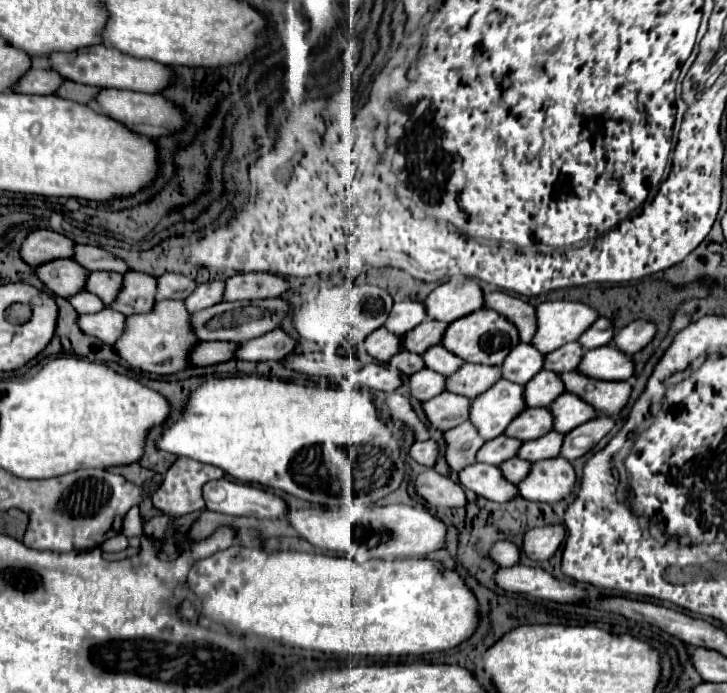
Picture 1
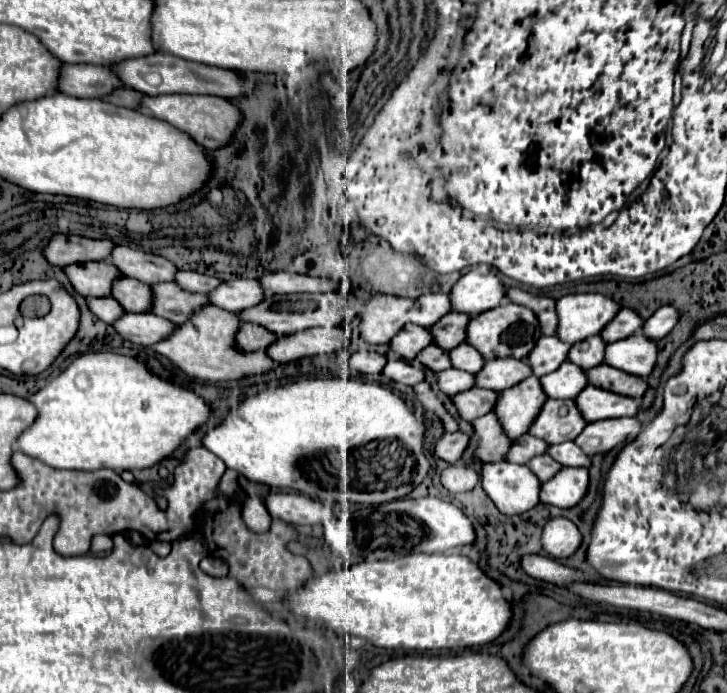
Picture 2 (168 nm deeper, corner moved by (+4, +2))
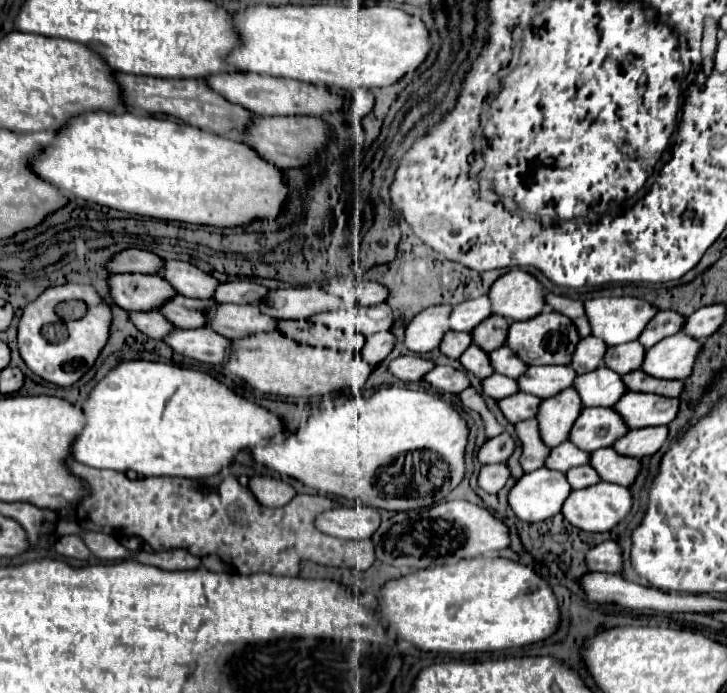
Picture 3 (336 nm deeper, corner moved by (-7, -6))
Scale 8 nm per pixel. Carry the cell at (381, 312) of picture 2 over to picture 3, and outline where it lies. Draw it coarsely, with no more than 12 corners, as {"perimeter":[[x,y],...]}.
{"perimeter":[[451,304],[419,312],[405,330],[413,352],[439,348],[449,332]]}

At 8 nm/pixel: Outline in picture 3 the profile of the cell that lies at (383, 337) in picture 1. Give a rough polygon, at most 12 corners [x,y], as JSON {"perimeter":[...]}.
{"perimeter":[[449,332],[439,350],[459,358],[473,344],[471,332]]}

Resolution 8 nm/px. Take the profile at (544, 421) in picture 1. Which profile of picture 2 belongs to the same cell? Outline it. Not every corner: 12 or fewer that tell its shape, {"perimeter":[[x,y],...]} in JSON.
{"perimeter":[[548,400],[528,434],[558,444],[586,426],[574,400]]}

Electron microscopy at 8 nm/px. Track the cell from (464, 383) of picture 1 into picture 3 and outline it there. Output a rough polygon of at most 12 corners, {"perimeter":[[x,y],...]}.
{"perimeter":[[531,366],[521,392],[551,398],[571,388],[571,366]]}

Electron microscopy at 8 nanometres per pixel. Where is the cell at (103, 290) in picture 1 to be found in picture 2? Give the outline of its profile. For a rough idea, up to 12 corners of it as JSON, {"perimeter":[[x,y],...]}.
{"perimeter":[[134,278],[116,280],[110,296],[126,312],[148,312],[152,292]]}

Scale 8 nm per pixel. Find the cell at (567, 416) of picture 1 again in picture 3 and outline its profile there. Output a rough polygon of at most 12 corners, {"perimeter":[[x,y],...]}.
{"perimeter":[[627,392],[615,406],[629,428],[675,420],[679,398]]}

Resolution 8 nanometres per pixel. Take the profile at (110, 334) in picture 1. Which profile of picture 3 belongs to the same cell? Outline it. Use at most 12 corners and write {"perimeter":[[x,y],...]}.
{"perimeter":[[211,328],[175,330],[165,342],[187,358],[223,364],[227,338]]}

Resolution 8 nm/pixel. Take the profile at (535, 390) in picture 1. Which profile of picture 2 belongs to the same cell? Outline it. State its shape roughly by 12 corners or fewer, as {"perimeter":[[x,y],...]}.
{"perimeter":[[572,362],[540,378],[548,398],[574,398],[588,386]]}

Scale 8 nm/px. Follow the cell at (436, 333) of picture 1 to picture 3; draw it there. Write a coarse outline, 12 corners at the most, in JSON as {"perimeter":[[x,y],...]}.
{"perimeter":[[493,314],[473,330],[485,352],[505,344],[507,318]]}

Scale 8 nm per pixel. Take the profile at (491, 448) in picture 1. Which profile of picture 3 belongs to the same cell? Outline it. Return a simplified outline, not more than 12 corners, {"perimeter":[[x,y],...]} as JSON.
{"perimeter":[[565,444],[551,450],[547,468],[567,472],[589,464],[589,452]]}

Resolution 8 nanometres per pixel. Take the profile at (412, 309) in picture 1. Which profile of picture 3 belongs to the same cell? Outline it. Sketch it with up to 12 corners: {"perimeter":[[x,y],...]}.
{"perimeter":[[487,296],[457,304],[451,330],[473,330],[493,314]]}

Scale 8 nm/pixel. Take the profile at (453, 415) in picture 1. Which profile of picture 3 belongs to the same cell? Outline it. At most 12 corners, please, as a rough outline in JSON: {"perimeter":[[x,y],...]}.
{"perimeter":[[519,392],[499,400],[499,408],[515,424],[535,418],[539,396]]}

